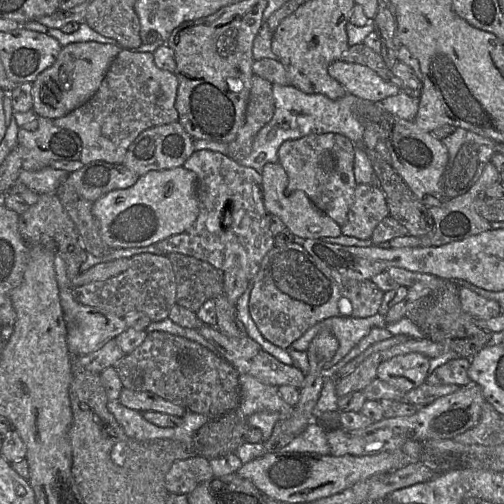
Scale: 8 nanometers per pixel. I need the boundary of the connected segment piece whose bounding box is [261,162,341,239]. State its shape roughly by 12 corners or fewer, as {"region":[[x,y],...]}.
{"region":[[279,162],[261,175],[266,211],[293,235],[322,239],[341,227],[303,191],[285,194],[289,178]]}

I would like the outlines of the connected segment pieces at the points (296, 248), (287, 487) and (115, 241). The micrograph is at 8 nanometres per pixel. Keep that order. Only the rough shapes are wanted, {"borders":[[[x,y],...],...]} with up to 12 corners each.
{"borders":[[[300,244],[274,245],[249,311],[288,349],[329,317],[378,313],[372,280],[338,282]],[[273,452],[237,473],[289,503],[327,497],[408,464],[375,455]],[[149,171],[92,204],[109,249],[187,230],[197,175]]]}

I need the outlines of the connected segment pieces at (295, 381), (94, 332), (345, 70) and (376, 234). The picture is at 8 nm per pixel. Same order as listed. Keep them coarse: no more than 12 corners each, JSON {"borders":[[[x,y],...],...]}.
{"borders":[[[261,349],[235,364],[265,384],[300,388],[306,374]],[[65,262],[54,269],[72,357],[127,329],[124,317],[75,300]],[[336,60],[329,75],[377,102],[401,92],[368,66]],[[375,149],[368,155],[389,216],[373,231],[373,245],[434,228],[427,207]]]}

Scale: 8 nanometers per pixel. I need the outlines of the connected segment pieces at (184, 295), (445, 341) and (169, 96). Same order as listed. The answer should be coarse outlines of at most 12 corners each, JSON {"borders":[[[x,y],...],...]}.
{"borders":[[[169,253],[176,303],[197,312],[223,294],[223,271]],[[442,282],[405,317],[425,337],[468,359],[492,332]],[[122,49],[92,98],[53,124],[80,162],[122,164],[136,137],[178,121],[179,81]]]}

